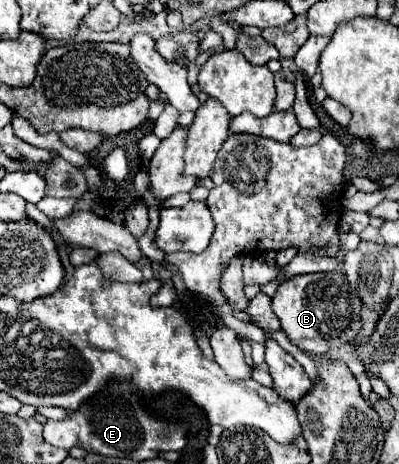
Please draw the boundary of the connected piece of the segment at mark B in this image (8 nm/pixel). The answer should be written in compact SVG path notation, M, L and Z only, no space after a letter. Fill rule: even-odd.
M343 271L299 275L295 279L281 283L273 297L273 313L279 317L281 329L287 333L287 337L293 345L297 345L301 351L305 351L309 355L323 355L345 343L353 343L357 333L361 331L361 307L363 307L363 303L359 299L359 295L355 295L355 291L351 291L351 285L347 283L347 277Z

